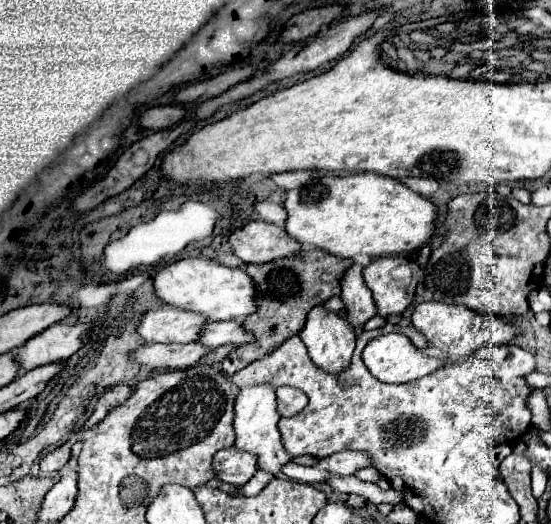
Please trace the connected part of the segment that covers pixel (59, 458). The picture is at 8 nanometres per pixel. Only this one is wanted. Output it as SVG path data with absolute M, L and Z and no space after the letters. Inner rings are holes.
M68 440L66 444L58 446L56 450L44 454L40 458L40 470L42 474L52 474L52 472L58 472L70 458L70 448L72 448L72 440Z

